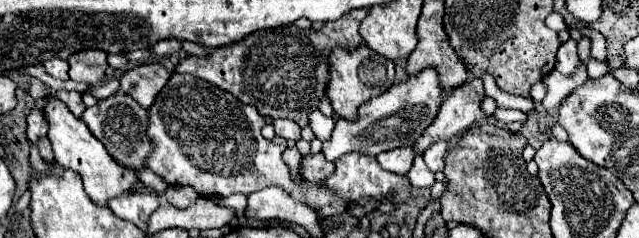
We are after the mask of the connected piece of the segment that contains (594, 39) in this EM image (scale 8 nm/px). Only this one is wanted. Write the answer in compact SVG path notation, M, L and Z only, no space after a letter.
M575 27L583 37L589 37L591 39L591 55L599 61L605 59L607 55L607 43L605 43L605 37L599 33L599 31L593 31L589 27Z

